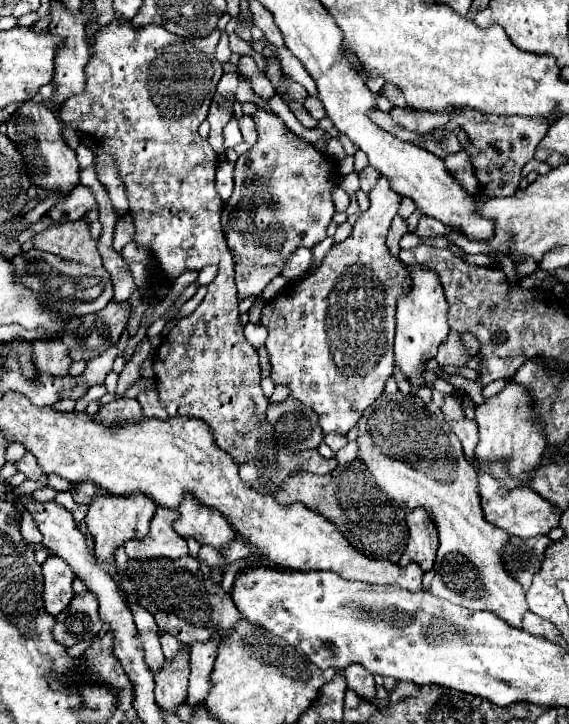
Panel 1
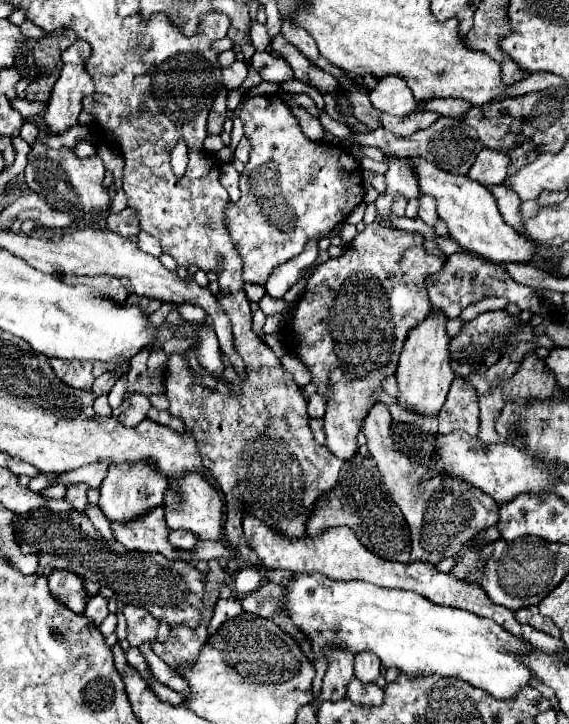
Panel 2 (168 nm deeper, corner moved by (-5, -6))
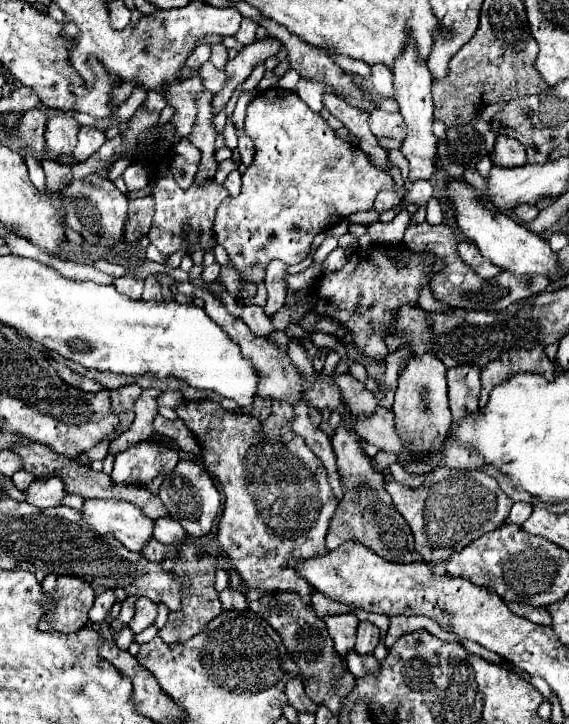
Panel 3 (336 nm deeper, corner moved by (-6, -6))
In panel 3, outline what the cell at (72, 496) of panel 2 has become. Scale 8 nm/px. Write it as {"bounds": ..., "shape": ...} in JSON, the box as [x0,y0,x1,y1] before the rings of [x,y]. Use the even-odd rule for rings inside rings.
{"bounds":[26,476,66,508],"shape":[[[56,476],[46,480],[34,480],[26,490],[26,502],[38,508],[60,506],[64,496],[66,488],[62,488],[62,480],[58,480]]]}

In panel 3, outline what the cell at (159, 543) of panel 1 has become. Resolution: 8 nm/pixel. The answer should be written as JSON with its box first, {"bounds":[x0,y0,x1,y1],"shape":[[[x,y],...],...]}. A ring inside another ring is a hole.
{"bounds":[82,500,154,552],"shape":[[[84,500],[82,518],[98,534],[112,534],[132,552],[140,552],[152,538],[154,520],[124,500]]]}

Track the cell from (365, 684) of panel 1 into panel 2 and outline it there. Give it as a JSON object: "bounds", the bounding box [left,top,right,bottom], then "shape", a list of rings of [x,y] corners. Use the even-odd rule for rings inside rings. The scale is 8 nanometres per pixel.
{"bounds":[355,652,381,684],"shape":[[[361,652],[355,656],[355,676],[363,684],[373,684],[381,674],[381,662],[373,652]]]}

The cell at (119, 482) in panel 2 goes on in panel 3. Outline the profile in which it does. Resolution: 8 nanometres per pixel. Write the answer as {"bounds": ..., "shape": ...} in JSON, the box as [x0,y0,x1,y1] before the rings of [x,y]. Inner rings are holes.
{"bounds":[114,442,180,492],"shape":[[[138,442],[114,460],[114,484],[134,484],[158,492],[166,474],[178,464],[180,454],[160,442]]]}

